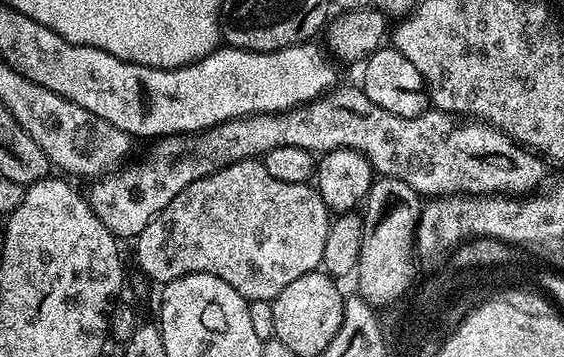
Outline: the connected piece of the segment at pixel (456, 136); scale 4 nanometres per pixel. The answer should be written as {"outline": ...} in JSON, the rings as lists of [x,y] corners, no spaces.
{"outline":[[[344,85],[323,93],[315,101],[283,113],[257,113],[241,121],[225,121],[223,125],[214,125],[197,135],[161,138],[155,144],[158,146],[143,161],[131,160],[117,173],[97,178],[88,192],[89,203],[100,223],[104,223],[104,227],[108,227],[108,231],[112,231],[115,237],[137,239],[140,231],[148,227],[150,220],[160,215],[160,211],[164,211],[164,207],[168,207],[168,203],[172,203],[172,199],[176,199],[176,195],[180,195],[180,191],[184,191],[184,187],[196,179],[207,177],[215,169],[222,169],[237,161],[262,159],[273,148],[282,147],[298,147],[313,155],[337,149],[355,149],[366,154],[375,174],[403,180],[426,199],[447,195],[529,195],[547,180],[547,162],[537,152],[519,145],[506,133],[488,124],[437,111],[427,111],[415,117],[392,115],[384,111],[384,107],[376,107],[376,103],[368,99],[362,88],[354,86],[353,89],[350,85]]]}

